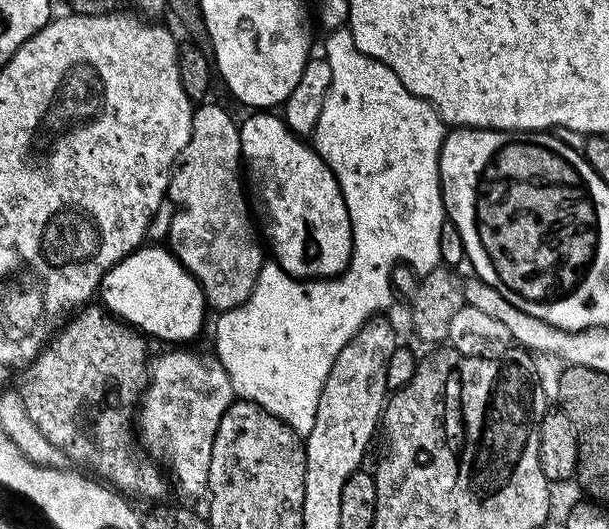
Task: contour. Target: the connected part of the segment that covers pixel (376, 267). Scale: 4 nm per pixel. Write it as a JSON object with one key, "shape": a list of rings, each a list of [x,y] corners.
{"shape":[[[339,28],[329,31],[325,35],[326,50],[324,56],[332,68],[332,84],[328,84],[328,96],[324,96],[324,108],[320,112],[320,120],[316,120],[316,128],[312,135],[312,145],[324,164],[336,176],[340,184],[340,192],[344,196],[344,204],[348,208],[348,220],[352,224],[352,256],[346,265],[346,271],[336,275],[334,278],[315,278],[313,280],[303,280],[294,278],[291,274],[286,274],[284,268],[280,268],[278,263],[270,260],[260,268],[260,274],[256,277],[255,287],[251,290],[246,302],[239,307],[226,310],[217,315],[218,323],[214,326],[214,350],[213,357],[217,358],[218,363],[228,372],[228,380],[232,380],[232,388],[235,395],[243,402],[254,402],[260,408],[272,412],[288,428],[292,428],[300,436],[305,436],[312,432],[312,424],[316,420],[316,404],[320,404],[320,392],[324,388],[324,380],[328,380],[328,372],[332,372],[332,364],[336,356],[345,348],[351,340],[358,335],[360,328],[371,321],[381,310],[386,310],[390,306],[390,301],[394,298],[394,290],[390,287],[390,273],[394,270],[397,262],[403,262],[406,266],[411,266],[418,276],[431,274],[432,271],[439,269],[442,257],[440,256],[440,228],[447,222],[446,209],[442,199],[442,185],[440,184],[440,152],[442,151],[442,141],[446,139],[448,127],[442,118],[434,110],[430,103],[423,98],[417,98],[404,84],[400,84],[400,76],[392,72],[380,60],[372,56],[364,56],[354,46],[354,37],[348,28]]]}

